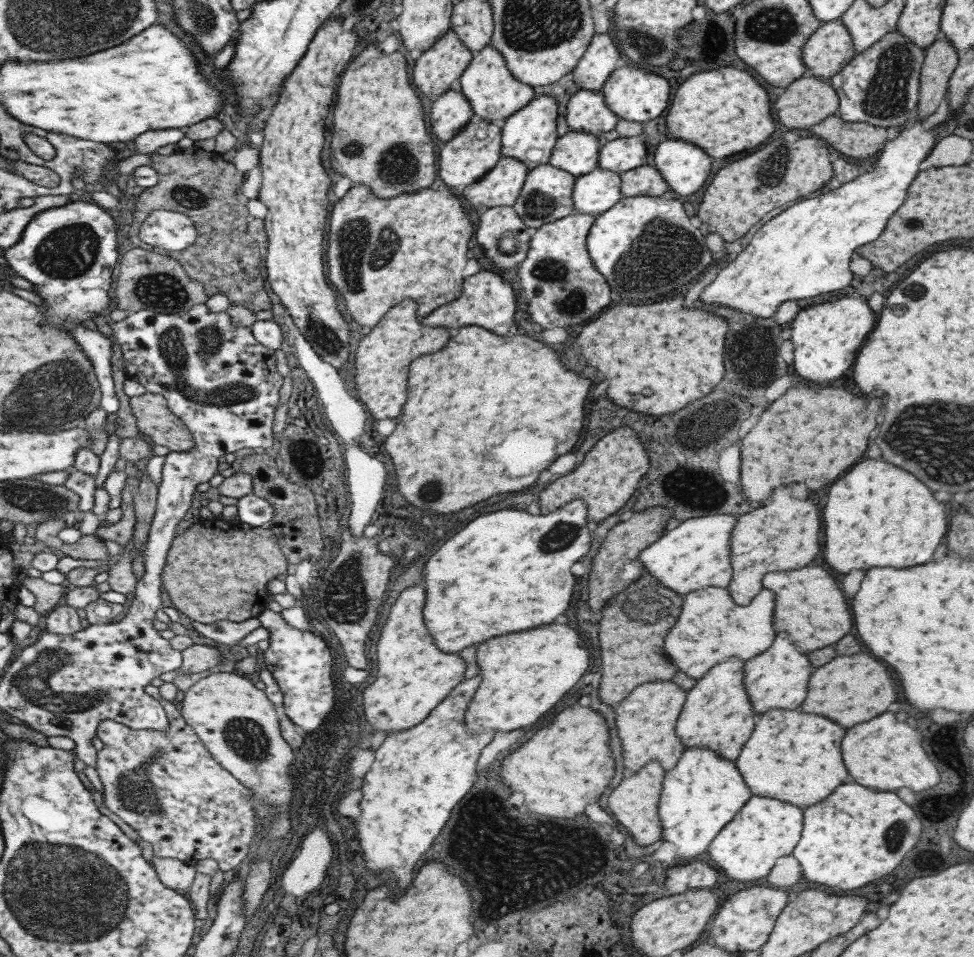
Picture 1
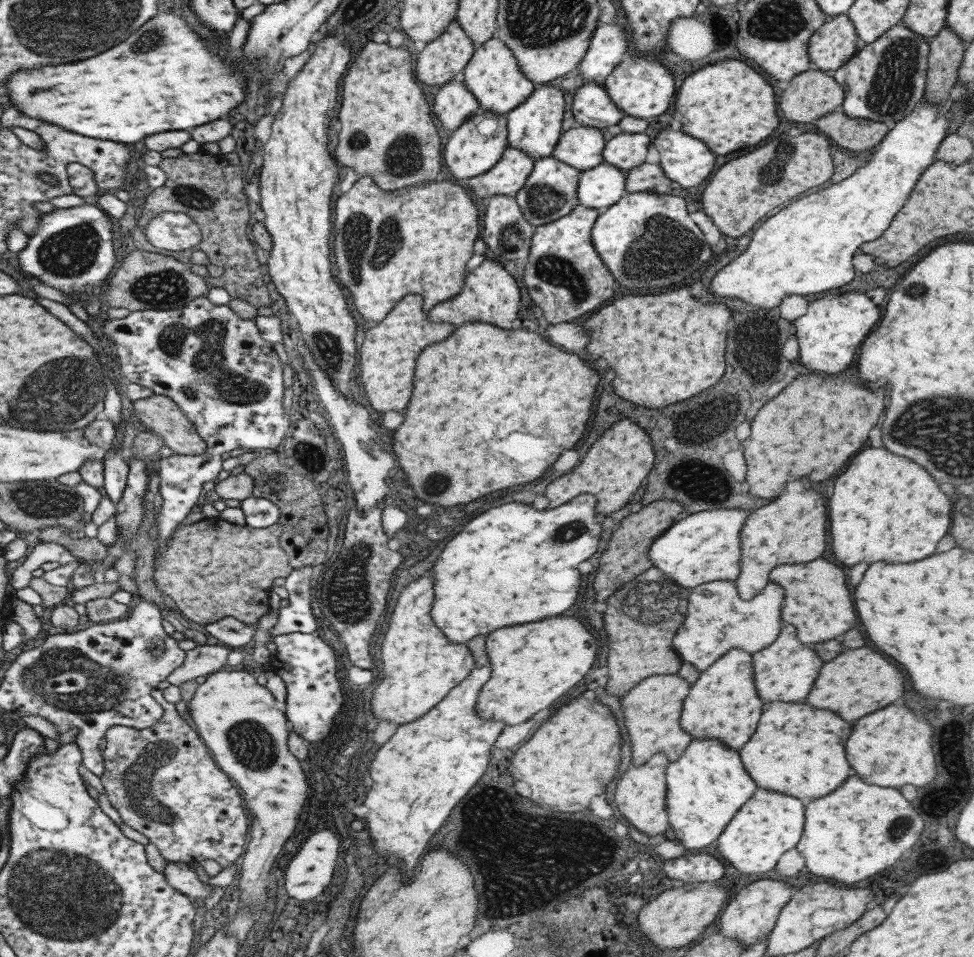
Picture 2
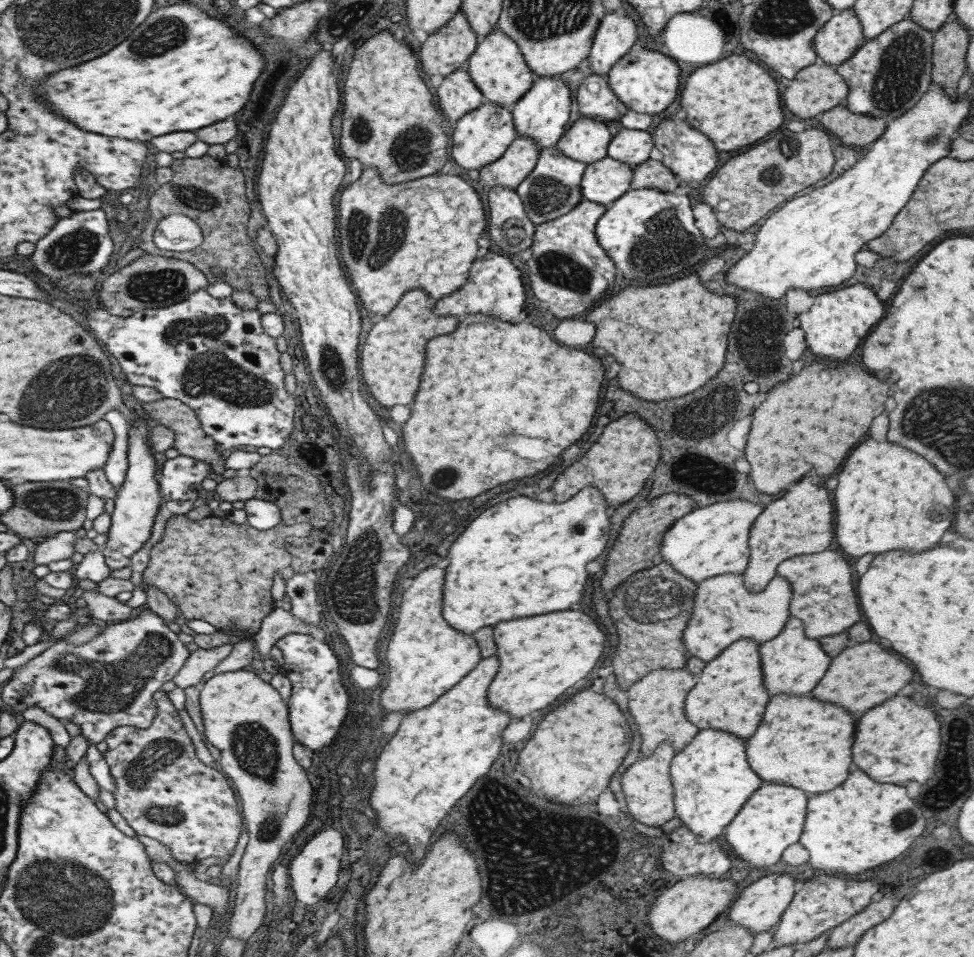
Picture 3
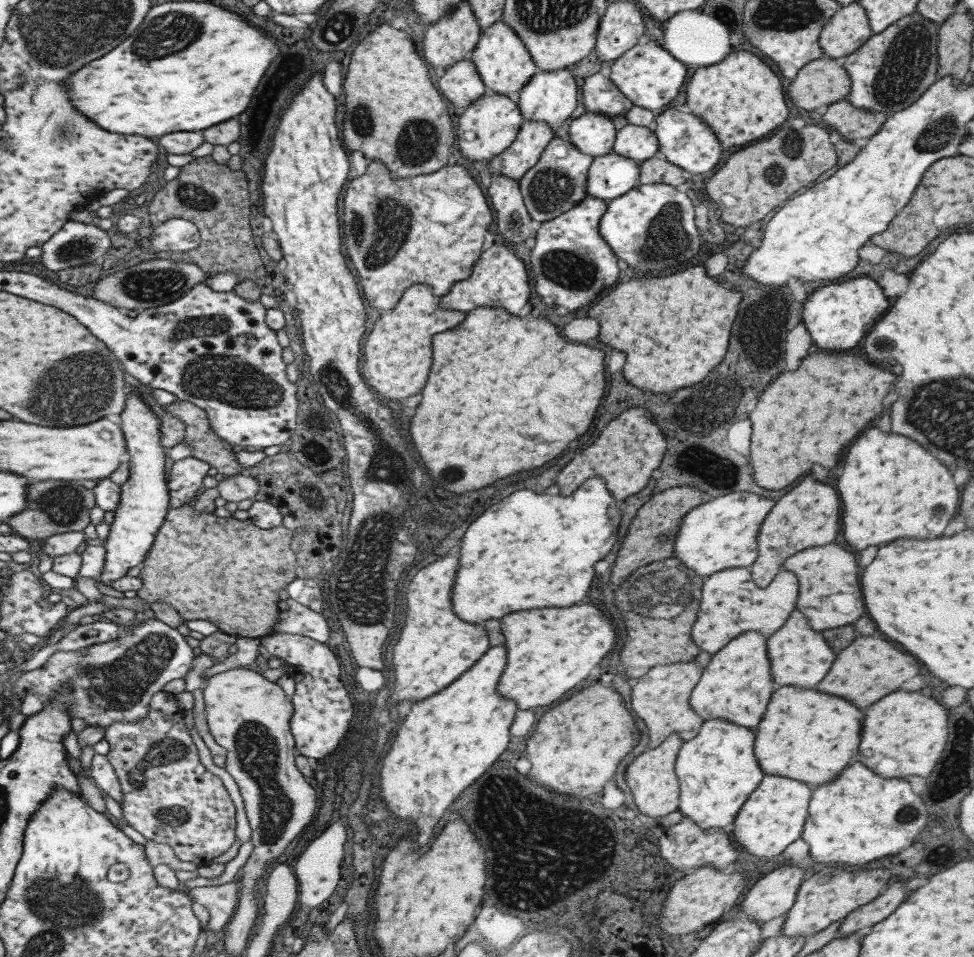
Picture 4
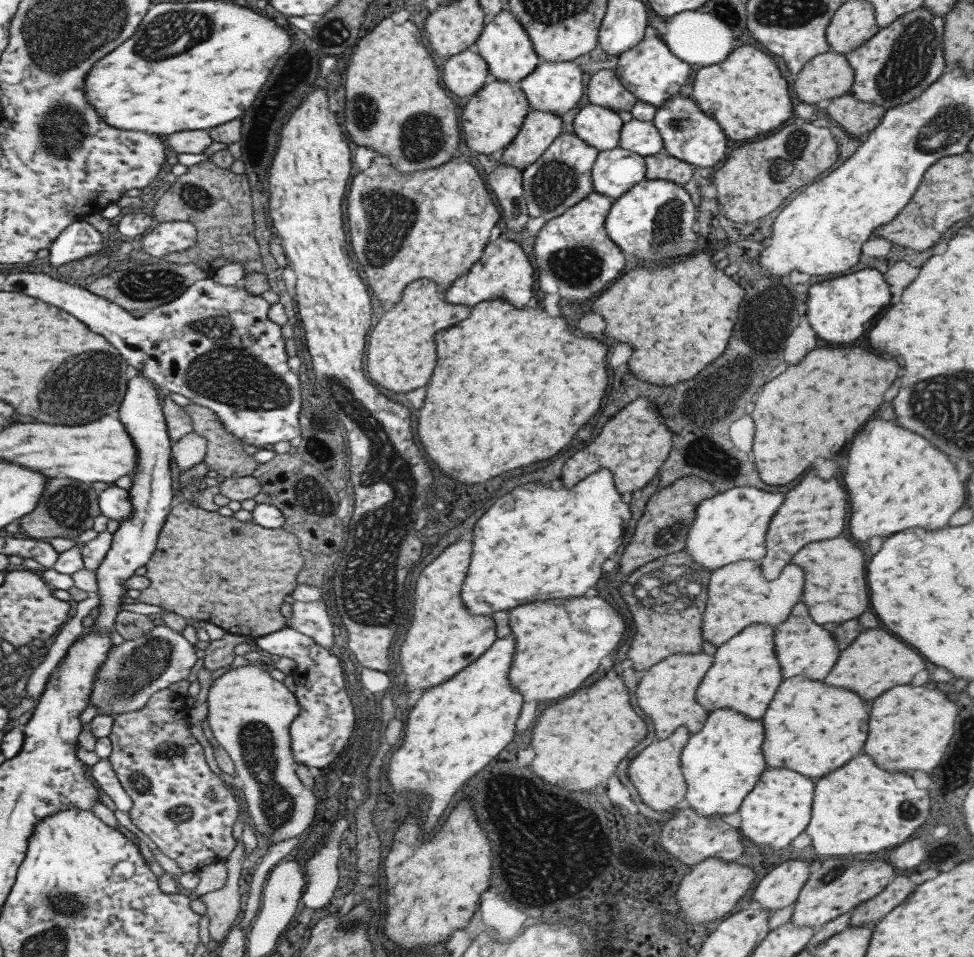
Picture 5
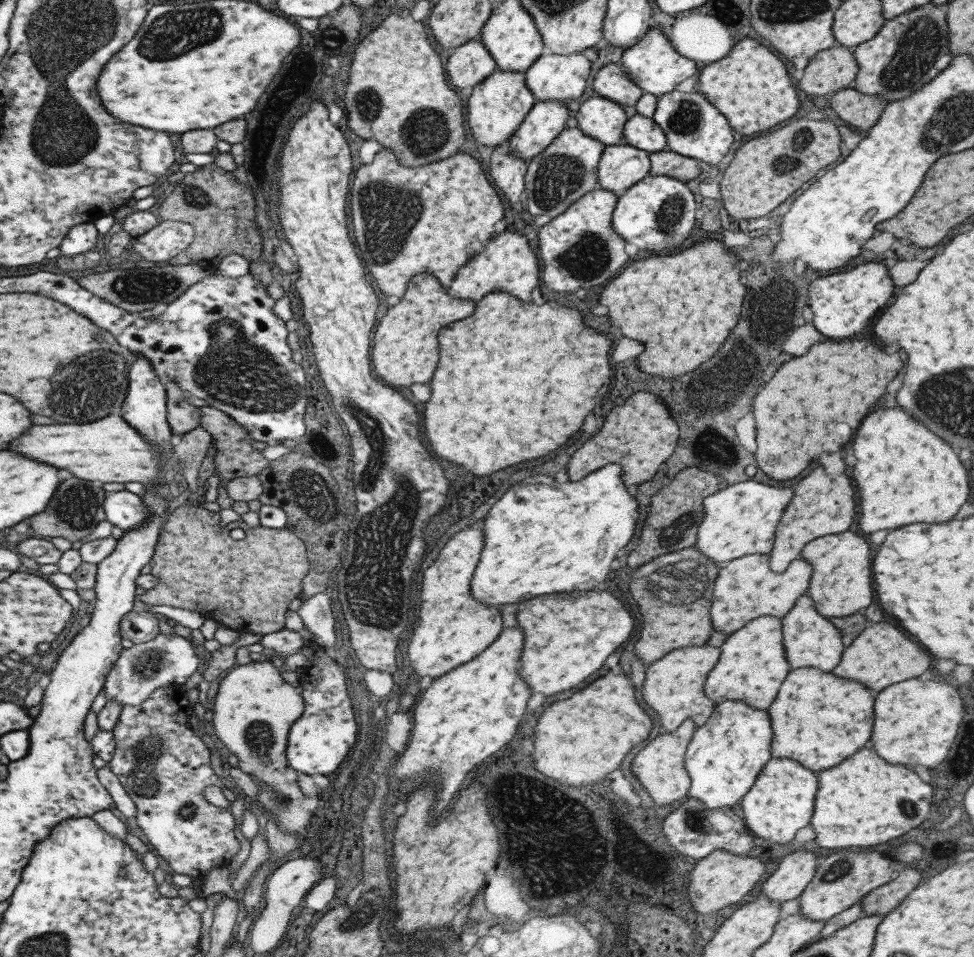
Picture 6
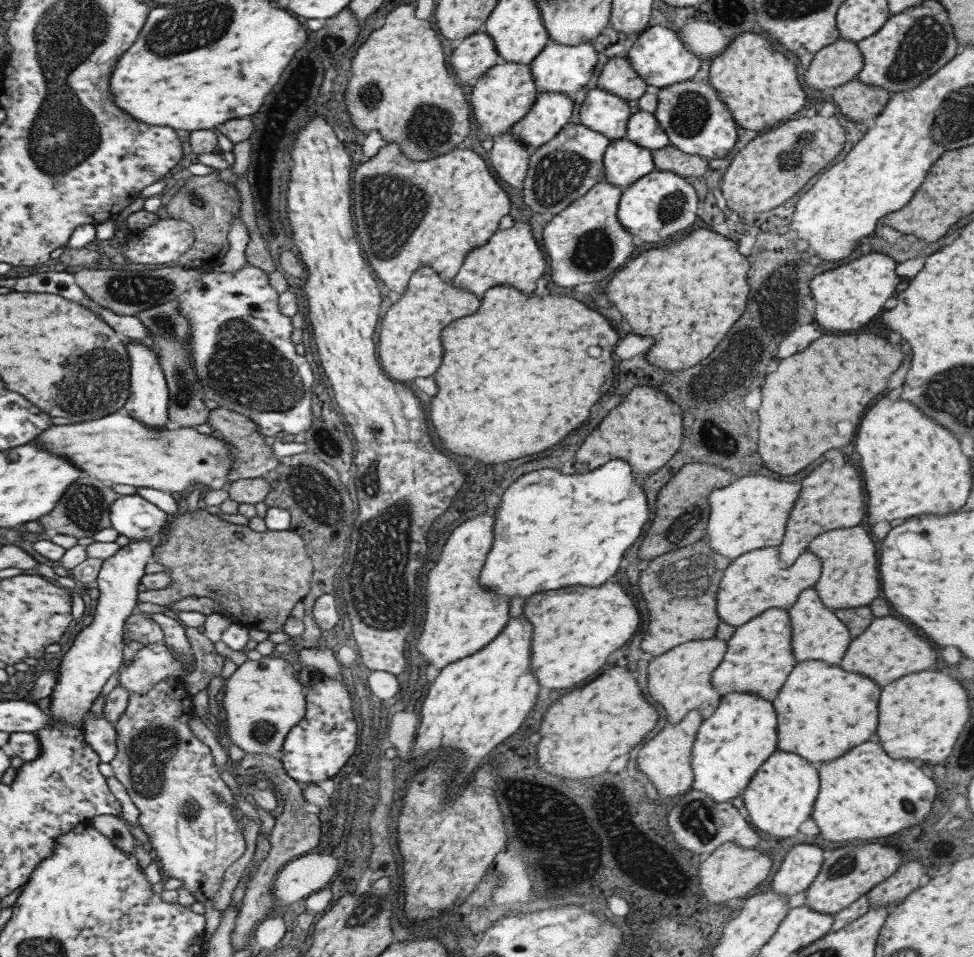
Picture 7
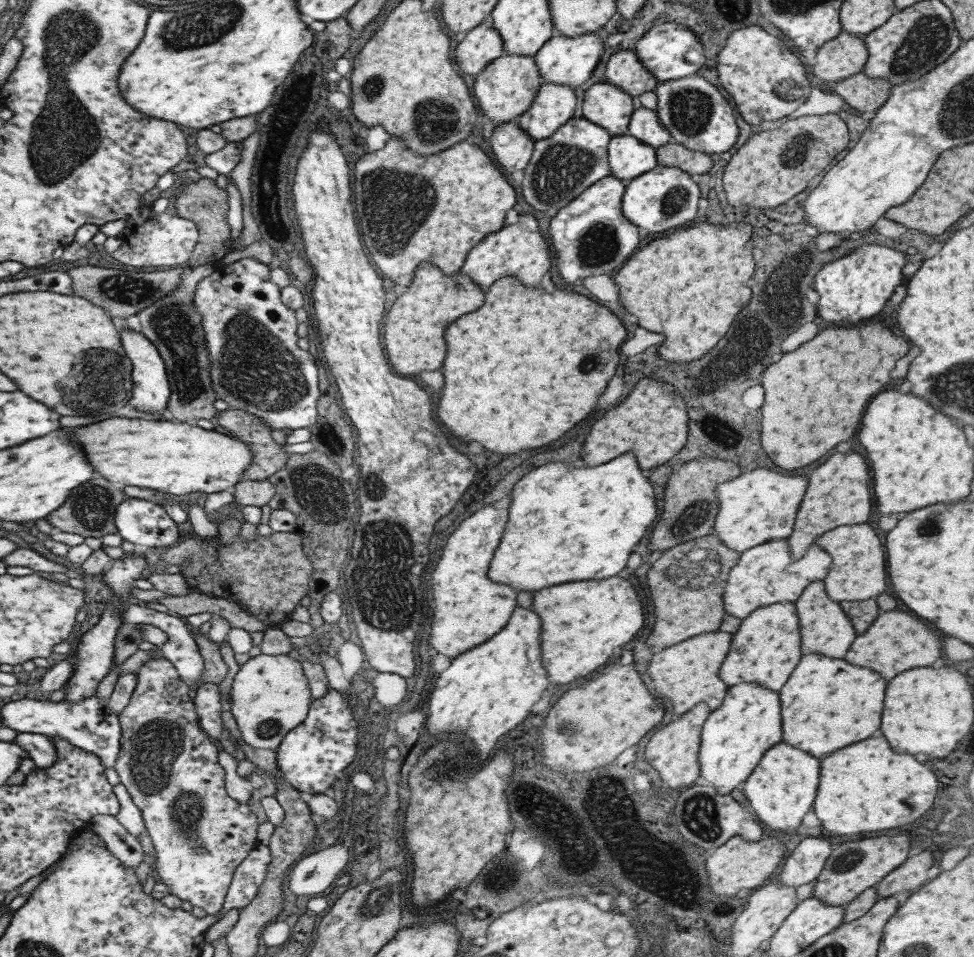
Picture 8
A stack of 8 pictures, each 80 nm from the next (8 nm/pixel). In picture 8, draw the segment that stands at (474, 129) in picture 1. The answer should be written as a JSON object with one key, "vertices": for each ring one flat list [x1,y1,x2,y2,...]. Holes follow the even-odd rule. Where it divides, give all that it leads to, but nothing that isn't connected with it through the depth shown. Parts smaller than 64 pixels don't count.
{"vertices":[[505,53,481,69,472,85,473,98,477,102,477,108,494,125,502,124,513,120,529,108,542,83,531,56]]}

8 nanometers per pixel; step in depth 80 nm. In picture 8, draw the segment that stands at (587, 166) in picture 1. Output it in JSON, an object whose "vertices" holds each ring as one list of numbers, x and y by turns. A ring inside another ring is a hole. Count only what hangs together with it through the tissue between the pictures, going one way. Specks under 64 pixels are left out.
{"vertices":[[596,82,583,94,582,117,611,135,626,132,633,111,631,96,612,84]]}

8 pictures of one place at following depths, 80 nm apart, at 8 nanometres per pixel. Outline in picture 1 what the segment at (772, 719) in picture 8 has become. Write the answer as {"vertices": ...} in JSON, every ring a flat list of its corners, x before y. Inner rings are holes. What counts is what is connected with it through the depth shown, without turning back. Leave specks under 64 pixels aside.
{"vertices":[[701,748,684,749,673,769,664,774,659,792,660,839,676,846,673,861,677,863,685,863,704,853,722,826,738,813,751,796,734,761,721,758,714,750]]}

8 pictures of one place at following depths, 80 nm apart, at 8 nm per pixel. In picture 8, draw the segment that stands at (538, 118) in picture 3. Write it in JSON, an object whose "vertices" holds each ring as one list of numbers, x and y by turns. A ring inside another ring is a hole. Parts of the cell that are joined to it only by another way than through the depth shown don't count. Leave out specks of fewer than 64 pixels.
{"vertices":[[555,33,541,48,532,55,537,72,542,82,547,84,562,84,575,88,591,78,591,72,603,54,601,39,594,33,580,34,569,38]]}

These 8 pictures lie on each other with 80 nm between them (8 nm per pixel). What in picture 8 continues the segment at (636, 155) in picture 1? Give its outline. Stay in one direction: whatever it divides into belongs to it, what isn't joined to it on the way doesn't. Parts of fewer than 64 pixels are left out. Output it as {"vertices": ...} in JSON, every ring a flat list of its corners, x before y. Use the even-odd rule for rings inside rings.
{"vertices":[[639,107,631,113,625,133,655,148,672,142,671,135,659,122,656,111,645,107]]}

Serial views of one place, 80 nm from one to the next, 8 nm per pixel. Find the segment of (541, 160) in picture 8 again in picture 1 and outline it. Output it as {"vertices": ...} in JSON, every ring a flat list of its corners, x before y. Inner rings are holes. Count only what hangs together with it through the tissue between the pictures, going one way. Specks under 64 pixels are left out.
{"vertices":[[549,162,528,170,521,192,512,204,517,218,523,222,527,229,535,230,540,225,554,222,554,219,573,214,575,212,572,205,572,186,574,182,574,176,551,166]]}

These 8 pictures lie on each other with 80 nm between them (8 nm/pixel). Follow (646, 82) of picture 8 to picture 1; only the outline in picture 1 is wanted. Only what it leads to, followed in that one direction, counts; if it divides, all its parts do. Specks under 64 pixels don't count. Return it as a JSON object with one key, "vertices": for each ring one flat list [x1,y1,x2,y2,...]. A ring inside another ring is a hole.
{"vertices":[[578,90,565,104,565,124,570,131,598,135,613,130,619,120,606,106,599,90]]}

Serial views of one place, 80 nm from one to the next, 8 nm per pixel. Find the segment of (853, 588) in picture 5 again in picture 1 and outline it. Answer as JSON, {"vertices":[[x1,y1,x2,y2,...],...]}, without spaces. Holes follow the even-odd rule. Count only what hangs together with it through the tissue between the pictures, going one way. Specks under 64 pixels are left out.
{"vertices":[[805,566,801,570,789,570,789,572,771,572,761,579,762,588,767,588,775,596,775,610,773,610,772,627,775,633,787,633,790,641,807,654,812,650,819,650,823,646,829,646,843,638,851,628,851,616,847,610,847,604,843,600,841,590,835,586,835,578,821,566]]}

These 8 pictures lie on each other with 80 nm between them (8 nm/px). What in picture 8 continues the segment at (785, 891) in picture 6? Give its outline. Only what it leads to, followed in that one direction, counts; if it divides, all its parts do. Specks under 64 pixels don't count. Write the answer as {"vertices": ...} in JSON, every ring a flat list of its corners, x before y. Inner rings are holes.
{"vertices":[[820,837,805,838,783,860,777,877,783,886,797,888,819,876,834,845]]}

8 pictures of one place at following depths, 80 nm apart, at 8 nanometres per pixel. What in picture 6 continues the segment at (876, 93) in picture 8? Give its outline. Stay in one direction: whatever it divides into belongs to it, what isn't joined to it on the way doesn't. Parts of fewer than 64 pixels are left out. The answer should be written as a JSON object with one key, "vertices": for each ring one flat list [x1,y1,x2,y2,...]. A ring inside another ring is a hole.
{"vertices":[[851,86,831,93,829,106,837,118,857,131,870,129,887,102,876,94,863,94]]}

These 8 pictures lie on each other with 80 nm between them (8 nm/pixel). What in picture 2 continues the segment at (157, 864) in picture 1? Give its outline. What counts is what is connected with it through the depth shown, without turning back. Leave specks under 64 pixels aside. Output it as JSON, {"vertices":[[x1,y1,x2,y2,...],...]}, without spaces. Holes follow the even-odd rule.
{"vertices":[[166,861,162,875,171,888,191,898,204,899,209,896,210,885,200,882,195,874,194,865,185,865,182,862]]}

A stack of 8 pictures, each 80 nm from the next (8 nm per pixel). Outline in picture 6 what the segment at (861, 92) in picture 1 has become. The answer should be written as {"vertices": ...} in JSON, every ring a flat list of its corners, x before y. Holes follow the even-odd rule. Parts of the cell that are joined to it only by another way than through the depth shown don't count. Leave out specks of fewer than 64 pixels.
{"vertices":[[930,2,885,21,875,36,851,50,858,68,851,87,863,94,876,94,887,103,907,98,949,66,951,56,948,49,948,26,946,24,945,5,935,6]]}

